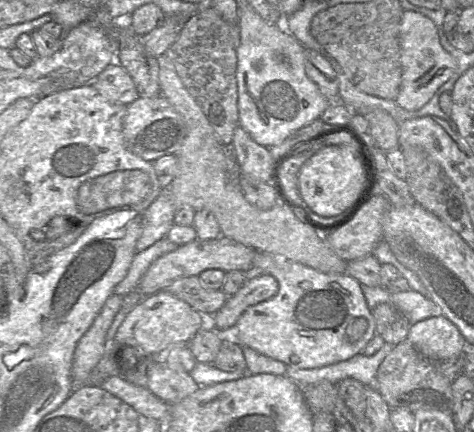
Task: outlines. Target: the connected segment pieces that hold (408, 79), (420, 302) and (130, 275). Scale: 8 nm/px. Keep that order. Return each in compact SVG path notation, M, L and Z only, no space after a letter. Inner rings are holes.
M404 10L399 25L402 81L395 102L409 111L419 110L455 72L455 59L441 46L434 23L421 13Z
M409 290L391 293L393 305L405 316L410 325L430 317L440 316L440 308L420 293Z
M167 237L157 241L147 249L137 252L125 278L115 287L114 293L124 297L137 288L150 265L160 256L174 251L179 246Z

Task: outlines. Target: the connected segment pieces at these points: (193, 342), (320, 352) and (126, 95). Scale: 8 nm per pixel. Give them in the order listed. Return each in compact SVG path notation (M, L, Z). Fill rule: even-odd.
M204 316L204 326L187 343L197 362L213 364L223 341L223 335L214 330L213 316Z
M257 251L252 268L245 273L248 278L261 274L273 276L278 282L278 293L266 301L248 307L239 317L232 336L241 346L250 347L287 366L313 369L346 361L362 353L377 334L376 321L366 302L362 285L347 274L323 273L300 263L261 251ZM361 317L367 319L368 328L360 339L351 342L347 335L347 327L353 320Z
M117 62L109 65L90 84L111 103L130 105L140 95L132 78Z

